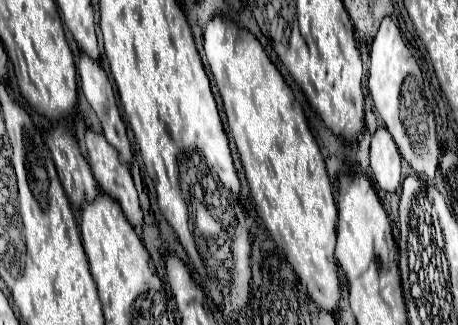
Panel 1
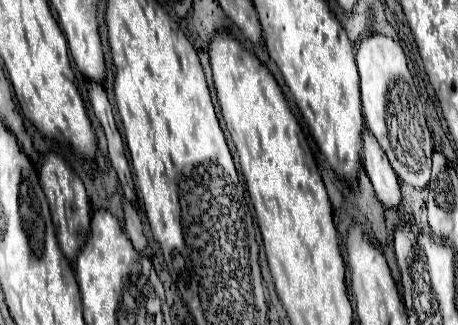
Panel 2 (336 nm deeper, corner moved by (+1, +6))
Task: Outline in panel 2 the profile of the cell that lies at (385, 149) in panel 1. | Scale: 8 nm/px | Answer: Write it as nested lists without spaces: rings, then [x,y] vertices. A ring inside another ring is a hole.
[[[364,129],[364,133],[362,133],[362,141],[364,141],[362,165],[364,165],[368,179],[374,185],[376,197],[384,207],[396,209],[402,203],[398,177],[396,177],[394,169],[390,167],[386,153],[382,153],[378,141],[374,139],[374,135],[368,133],[368,129]]]

